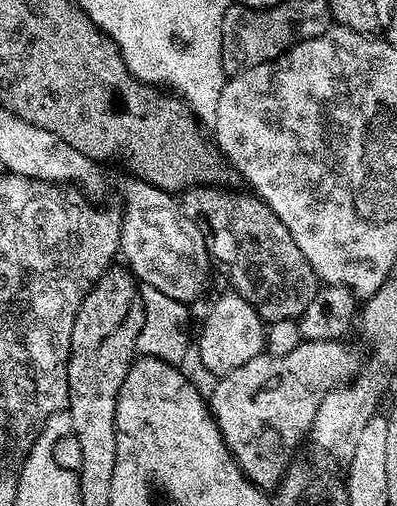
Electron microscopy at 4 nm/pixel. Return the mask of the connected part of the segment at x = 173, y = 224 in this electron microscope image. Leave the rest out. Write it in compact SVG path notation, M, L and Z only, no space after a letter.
M130 181L126 187L126 215L121 216L122 232L120 233L121 258L126 258L125 266L129 268L139 284L160 289L160 293L185 305L192 304L193 299L202 295L206 282L210 279L210 267L212 268L212 256L208 250L207 236L203 235L197 223L193 223L182 212L179 200L169 191L161 191L151 183Z

